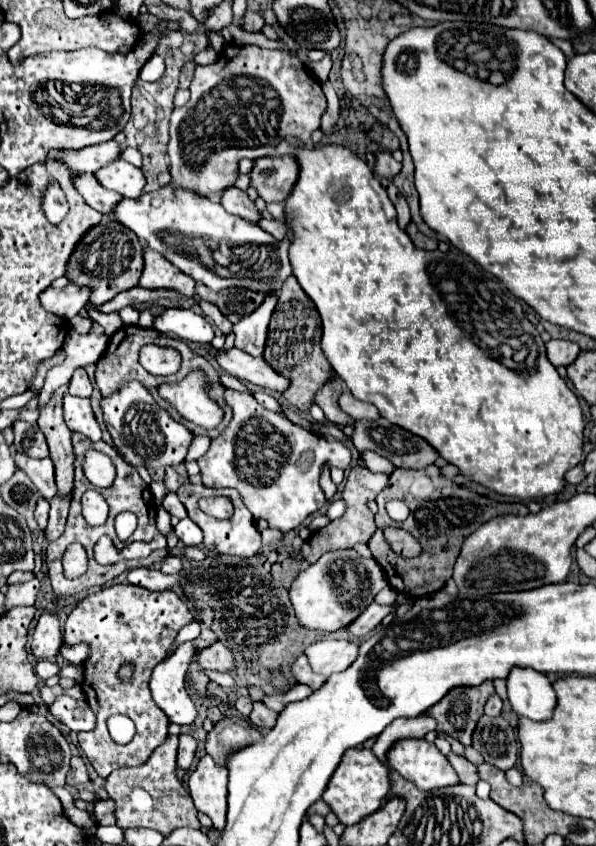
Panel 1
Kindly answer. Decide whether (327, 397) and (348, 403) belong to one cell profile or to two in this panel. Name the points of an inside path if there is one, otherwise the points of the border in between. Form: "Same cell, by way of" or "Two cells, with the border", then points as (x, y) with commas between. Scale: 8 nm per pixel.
Two cells, with the border (344, 388), (338, 400), (340, 408), (357, 421)

